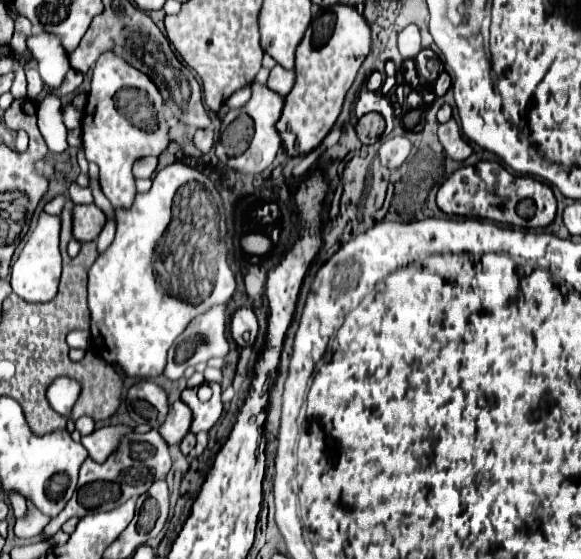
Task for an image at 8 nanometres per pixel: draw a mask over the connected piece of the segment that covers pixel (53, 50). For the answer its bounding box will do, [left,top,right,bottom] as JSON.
[28,33,70,87]

